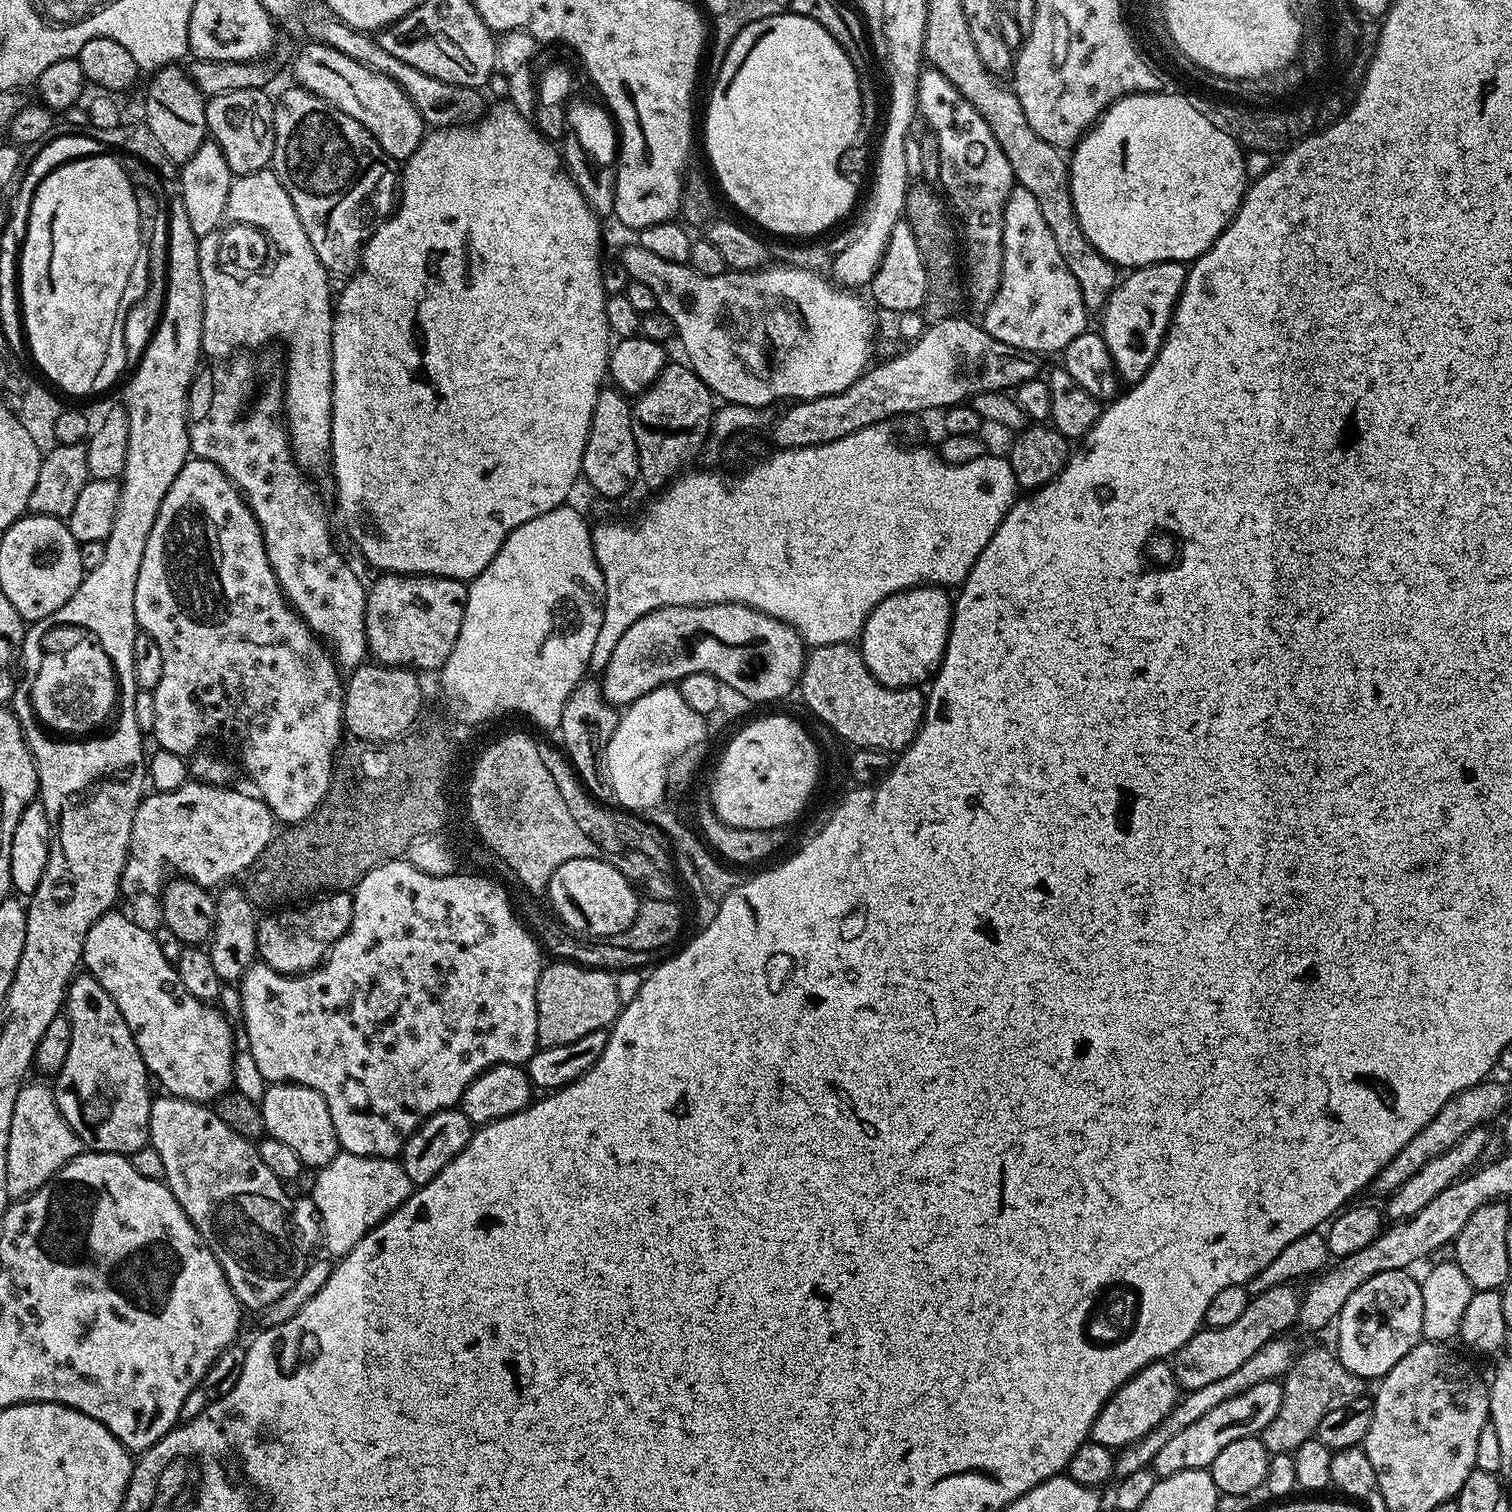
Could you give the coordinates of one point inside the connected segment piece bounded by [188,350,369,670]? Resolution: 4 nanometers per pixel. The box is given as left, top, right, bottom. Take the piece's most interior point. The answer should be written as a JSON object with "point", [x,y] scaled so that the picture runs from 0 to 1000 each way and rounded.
{"point":[156,277]}

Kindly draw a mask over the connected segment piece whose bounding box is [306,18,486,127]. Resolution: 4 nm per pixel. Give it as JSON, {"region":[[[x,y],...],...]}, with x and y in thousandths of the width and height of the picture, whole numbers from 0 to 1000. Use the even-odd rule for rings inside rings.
{"region":[[[222,12],[216,13],[205,15],[202,19],[204,22],[204,25],[207,28],[217,30],[220,32],[224,33],[229,38],[233,38],[234,40],[238,41],[250,48],[254,48],[259,53],[263,54],[269,63],[274,68],[275,72],[282,83],[285,84],[301,84],[311,82],[315,80],[321,75],[320,66],[315,59],[303,58],[302,56],[293,55],[287,52],[256,35],[252,32],[251,27],[249,27],[245,23],[235,21]]]}

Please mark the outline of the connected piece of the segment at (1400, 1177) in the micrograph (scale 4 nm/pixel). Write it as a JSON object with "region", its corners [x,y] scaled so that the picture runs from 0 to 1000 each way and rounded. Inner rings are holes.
{"region":[[[987,716],[976,717],[974,720],[967,721],[961,728],[956,729],[956,731],[951,734],[950,739],[940,749],[935,750],[935,753],[933,753],[933,755],[930,755],[930,758],[927,758],[927,761],[925,761],[925,763],[922,763],[922,766],[919,766],[917,772],[907,780],[907,788],[910,788],[913,792],[920,791],[922,787],[925,787],[925,784],[927,784],[927,782],[930,782],[930,779],[935,779],[935,776],[938,776],[938,774],[940,774],[940,771],[943,771],[946,766],[959,761],[973,746],[983,744],[983,741],[988,740],[993,735],[992,738],[997,733],[997,722],[993,718]]]}

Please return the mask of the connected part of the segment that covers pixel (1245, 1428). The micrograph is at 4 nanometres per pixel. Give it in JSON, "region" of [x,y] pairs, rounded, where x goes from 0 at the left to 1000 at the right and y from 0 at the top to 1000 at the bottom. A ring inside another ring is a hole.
{"region":[[[838,913],[832,914],[832,917],[827,917],[821,922],[816,925],[811,925],[811,927],[806,927],[803,933],[800,933],[792,940],[784,943],[769,959],[766,959],[765,964],[762,965],[761,972],[765,977],[773,976],[782,972],[790,972],[790,971],[801,972],[803,964],[808,960],[808,956],[813,956],[813,954],[819,954],[819,951],[830,950],[836,946],[840,940],[843,940],[843,935],[845,935],[845,930],[848,930],[849,915]]]}

